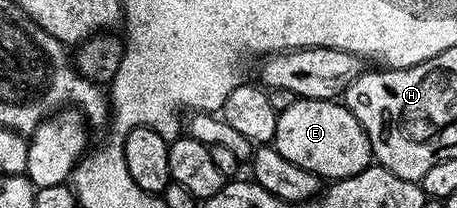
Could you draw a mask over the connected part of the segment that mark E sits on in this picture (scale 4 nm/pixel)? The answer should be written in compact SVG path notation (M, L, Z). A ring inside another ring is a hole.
M298 98L291 108L278 113L272 145L283 160L291 160L291 164L299 164L323 180L355 176L369 167L373 156L359 120L337 100Z

